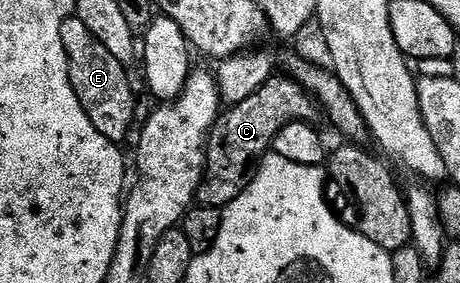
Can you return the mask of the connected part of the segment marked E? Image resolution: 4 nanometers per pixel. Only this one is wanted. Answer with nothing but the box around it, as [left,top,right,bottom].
[62,17,136,144]

